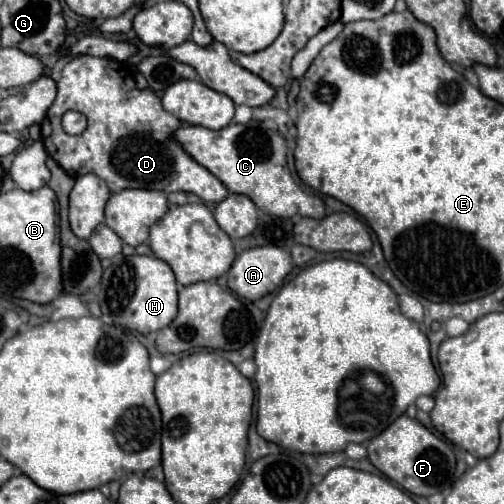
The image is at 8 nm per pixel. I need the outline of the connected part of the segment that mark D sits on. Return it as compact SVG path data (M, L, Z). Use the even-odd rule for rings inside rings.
M76 55L62 69L62 77L58 81L58 95L42 121L42 141L44 141L48 155L68 175L94 173L108 185L108 189L112 193L116 193L120 189L128 189L128 187L156 189L156 191L164 191L164 193L186 191L186 193L198 195L202 201L220 203L228 195L228 189L208 169L204 169L192 157L188 157L186 151L176 141L170 139L172 131L176 131L178 127L180 127L180 121L174 115L170 115L168 111L164 111L160 97L156 97L156 93L152 93L150 89L136 87L132 71L128 69L126 63L112 61L108 57ZM70 109L82 111L88 117L88 129L80 137L74 137L74 139L70 139L70 135L66 135L60 125L64 111L70 111ZM74 141L76 141L76 147L80 147L80 151L78 151L76 159L70 159L70 149L74 147Z

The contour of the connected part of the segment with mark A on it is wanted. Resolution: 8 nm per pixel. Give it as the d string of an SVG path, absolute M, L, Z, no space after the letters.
M262 245L242 251L228 271L228 287L256 301L272 293L292 269L292 257L278 245Z

